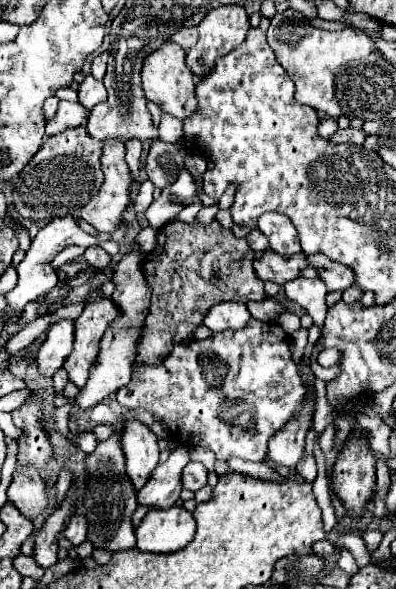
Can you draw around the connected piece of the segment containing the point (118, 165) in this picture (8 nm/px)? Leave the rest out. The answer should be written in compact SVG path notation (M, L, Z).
M106 141L102 153L102 171L104 171L104 185L100 193L84 205L80 217L86 219L96 231L112 233L120 221L122 213L130 203L130 171L124 161L124 143L120 141Z

